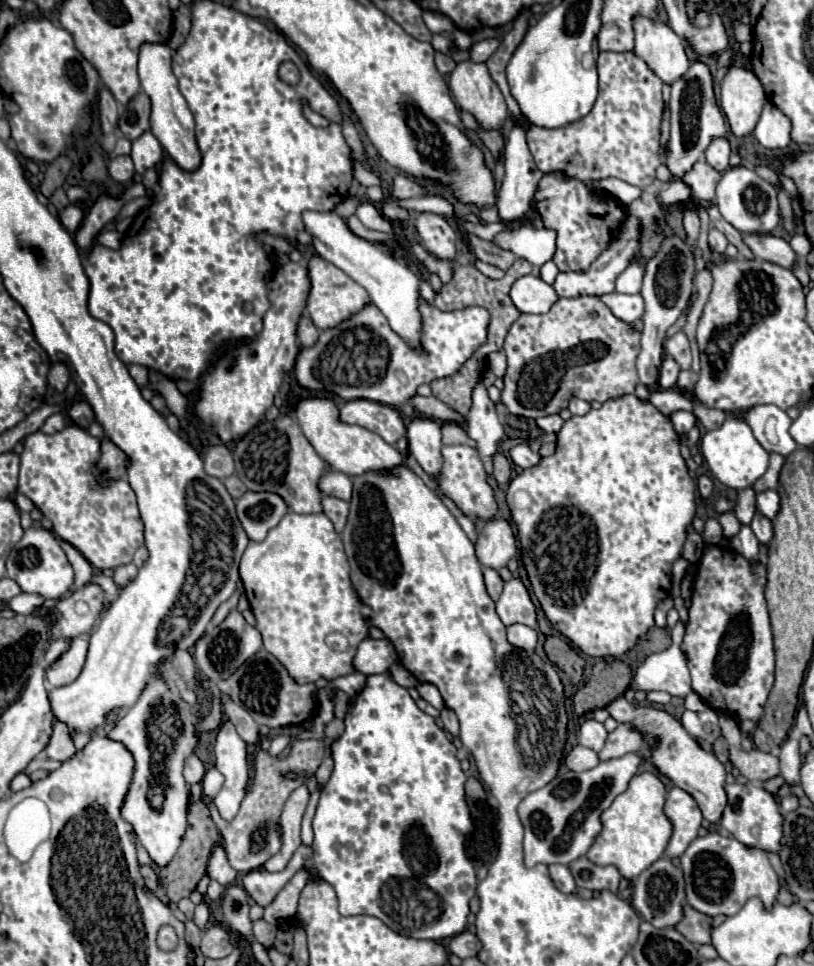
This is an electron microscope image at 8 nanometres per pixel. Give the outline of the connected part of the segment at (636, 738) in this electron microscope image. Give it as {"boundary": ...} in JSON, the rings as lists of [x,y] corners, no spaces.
{"boundary":[[[620,724],[614,732],[608,734],[606,746],[600,752],[600,760],[610,760],[610,758],[624,756],[628,752],[644,748],[644,744],[646,744],[644,736],[634,724]]]}

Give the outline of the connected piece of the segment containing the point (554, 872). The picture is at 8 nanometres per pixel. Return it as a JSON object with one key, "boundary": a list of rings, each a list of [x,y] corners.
{"boundary":[[[552,864],[550,866],[550,876],[556,884],[556,888],[564,894],[572,894],[576,890],[576,882],[574,882],[574,876],[572,872],[568,872],[568,866],[564,864]]]}

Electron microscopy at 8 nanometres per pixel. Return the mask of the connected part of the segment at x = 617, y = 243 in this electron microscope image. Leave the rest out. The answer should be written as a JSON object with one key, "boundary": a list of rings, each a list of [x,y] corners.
{"boundary":[[[632,216],[628,222],[622,222],[620,232],[610,240],[608,250],[602,252],[602,256],[598,256],[588,272],[560,272],[552,284],[552,288],[556,290],[556,294],[560,298],[578,298],[578,296],[604,296],[604,294],[612,294],[616,292],[616,278],[626,270],[634,250],[638,248],[638,220]]]}

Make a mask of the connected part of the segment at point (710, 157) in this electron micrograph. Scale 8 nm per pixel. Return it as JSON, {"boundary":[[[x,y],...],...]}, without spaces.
{"boundary":[[[726,138],[712,140],[712,144],[706,150],[706,162],[716,170],[724,172],[728,170],[728,158],[730,158],[730,144]]]}

